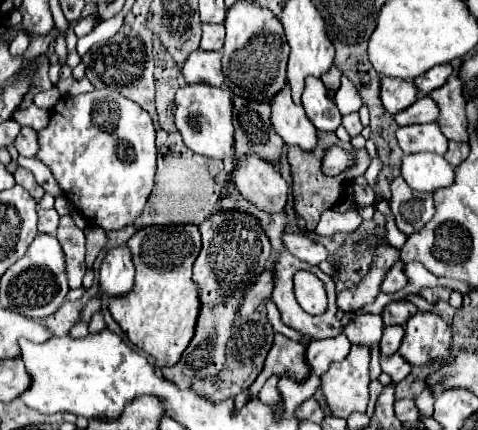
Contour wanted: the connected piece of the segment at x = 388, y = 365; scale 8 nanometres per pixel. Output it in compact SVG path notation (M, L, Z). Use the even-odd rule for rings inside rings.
M396 352L394 356L390 356L390 358L382 360L382 370L384 370L386 374L390 374L392 382L396 382L396 384L398 384L400 380L404 380L404 378L410 374L412 366L410 366L410 364L406 364L406 360L402 360L400 352Z

